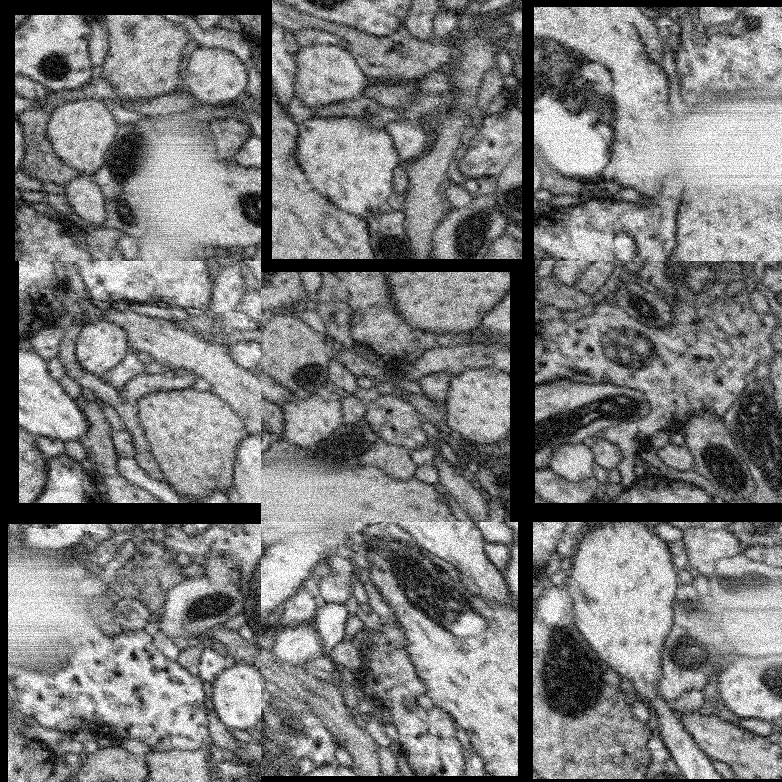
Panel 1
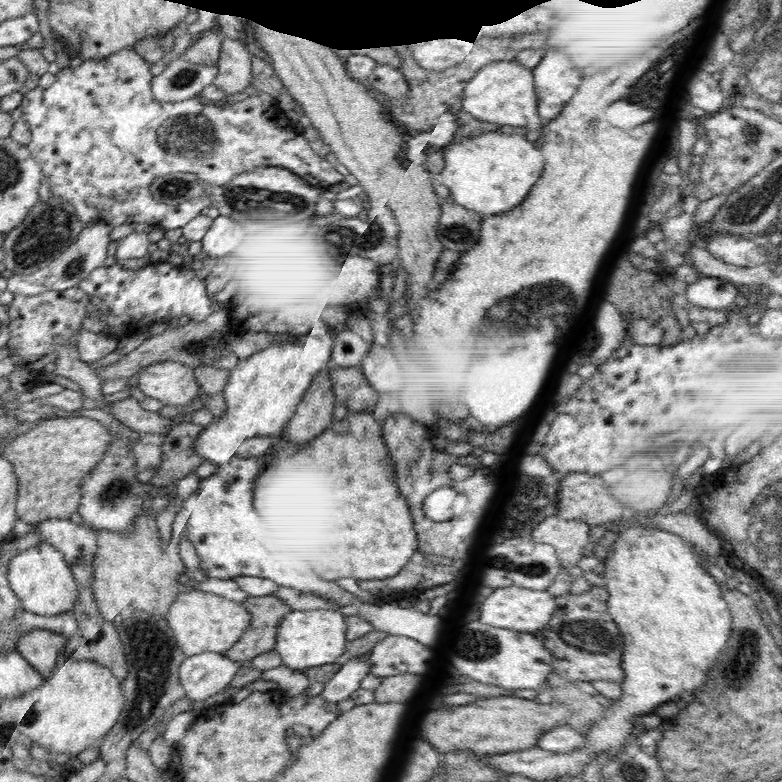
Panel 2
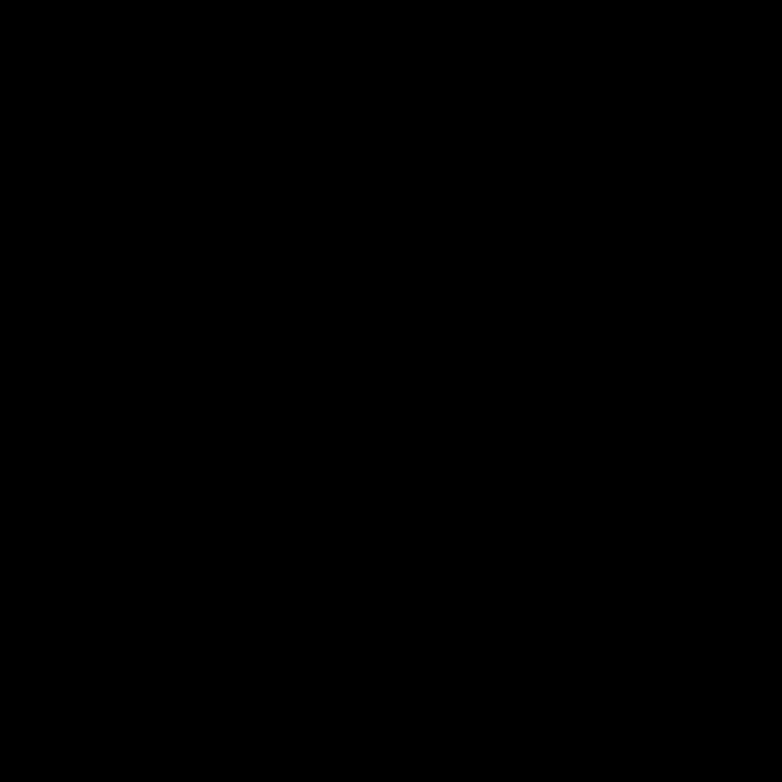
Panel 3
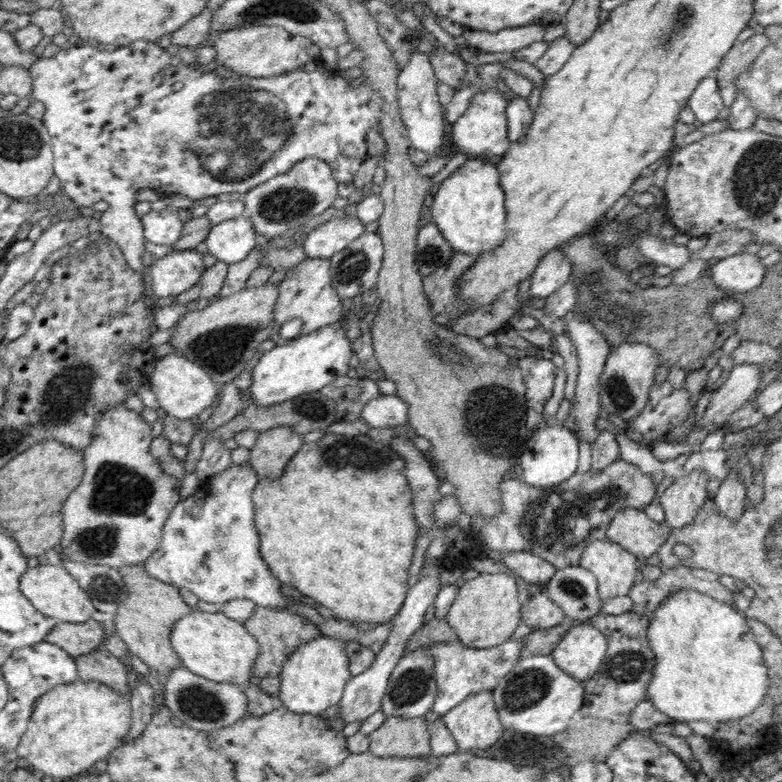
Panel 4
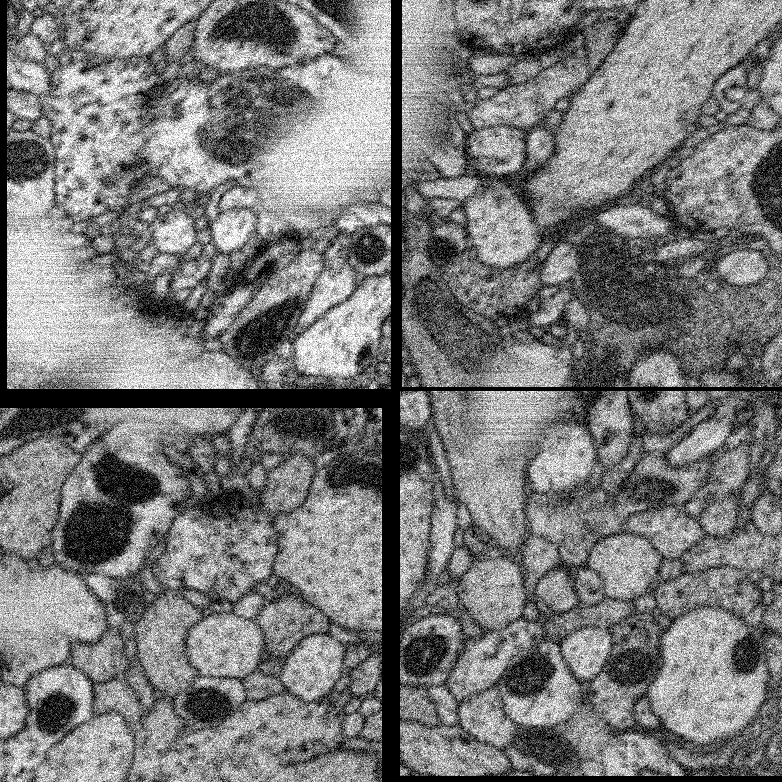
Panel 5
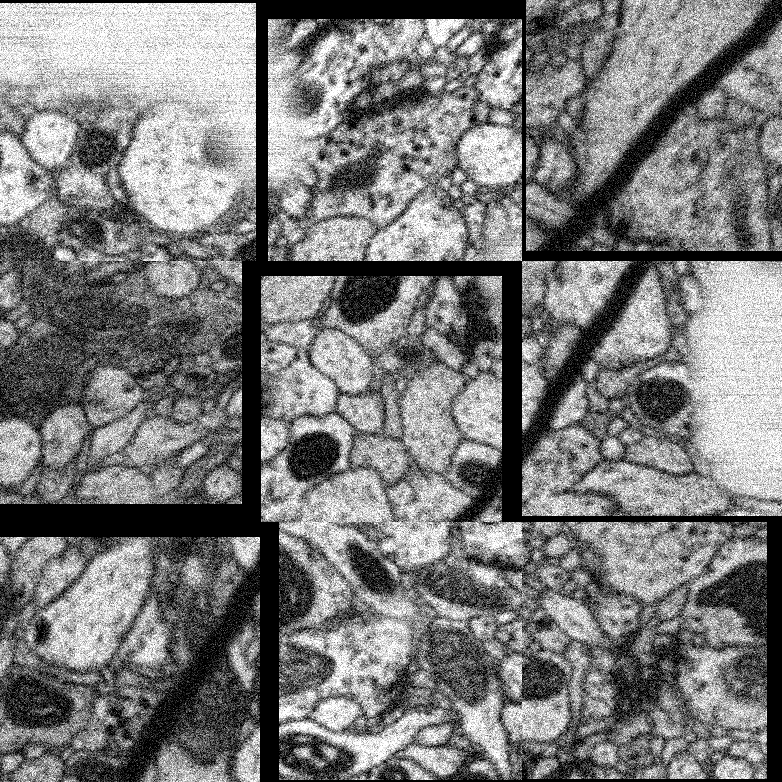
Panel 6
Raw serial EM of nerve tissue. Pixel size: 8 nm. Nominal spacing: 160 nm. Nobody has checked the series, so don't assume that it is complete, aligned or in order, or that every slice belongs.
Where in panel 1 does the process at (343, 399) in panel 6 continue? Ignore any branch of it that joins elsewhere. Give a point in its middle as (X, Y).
(227, 135)

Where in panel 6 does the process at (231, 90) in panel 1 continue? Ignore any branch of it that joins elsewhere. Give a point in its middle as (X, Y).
(334, 354)

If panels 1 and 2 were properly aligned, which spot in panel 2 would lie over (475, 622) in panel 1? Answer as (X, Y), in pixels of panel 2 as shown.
(614, 112)

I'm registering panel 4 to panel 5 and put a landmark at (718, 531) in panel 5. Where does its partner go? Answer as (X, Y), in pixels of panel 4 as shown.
(691, 533)

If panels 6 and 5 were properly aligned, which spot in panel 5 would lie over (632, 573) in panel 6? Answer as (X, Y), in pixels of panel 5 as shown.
(122, 42)

